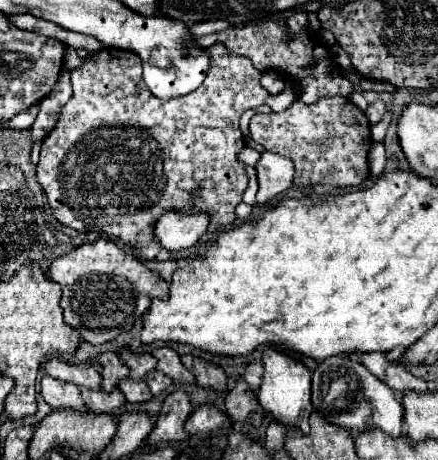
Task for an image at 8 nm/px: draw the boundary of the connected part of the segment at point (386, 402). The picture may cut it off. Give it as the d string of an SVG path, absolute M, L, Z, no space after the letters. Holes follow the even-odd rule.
M329 357L313 371L313 411L325 421L349 431L351 435L381 429L391 437L401 437L403 431L403 405L397 401L395 391L385 387L375 375L371 375L357 359L351 357ZM327 373L331 377L327 391Z

